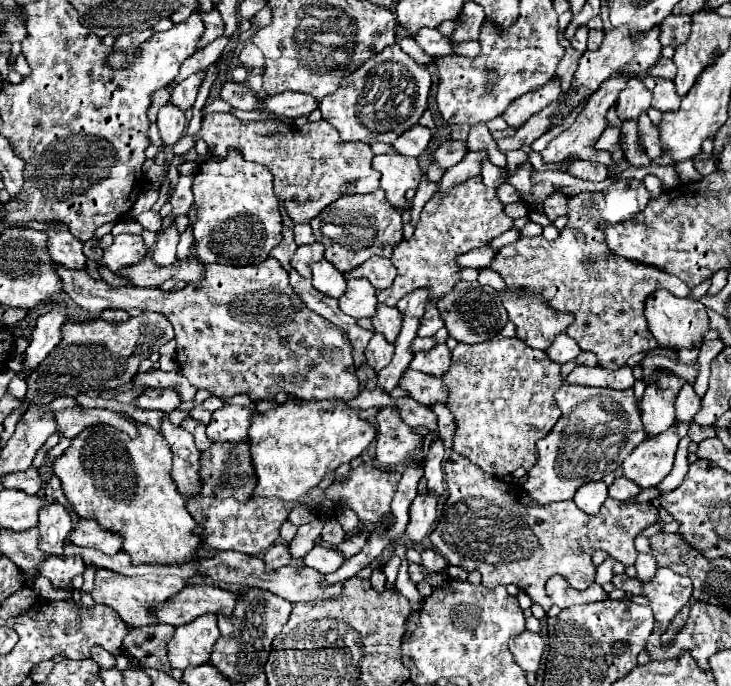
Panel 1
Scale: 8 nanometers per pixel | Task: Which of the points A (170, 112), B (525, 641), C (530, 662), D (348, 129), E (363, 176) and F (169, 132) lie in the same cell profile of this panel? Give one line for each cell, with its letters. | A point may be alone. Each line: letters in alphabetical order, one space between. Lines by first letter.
A F
B C
D
E

